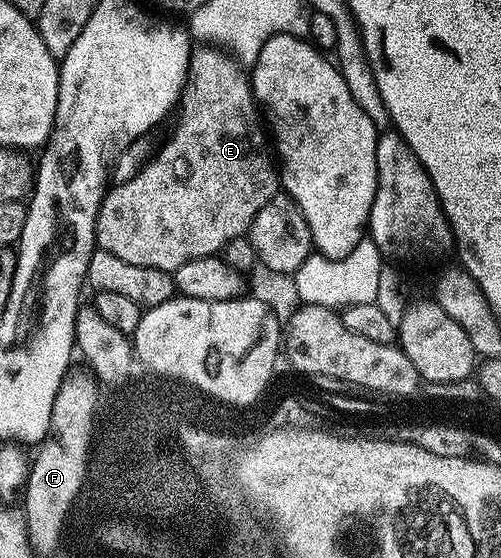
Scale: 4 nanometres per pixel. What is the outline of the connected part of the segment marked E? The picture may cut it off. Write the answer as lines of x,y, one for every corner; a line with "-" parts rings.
194,51
190,54
188,84
180,101
182,118
179,119
178,126
175,127
174,135
171,137
170,142
163,149
161,146
134,178
129,179
123,185
115,184
107,192
106,198
102,200
102,206
98,208
98,218
94,224
97,248
108,251
112,255
126,260
128,263
136,263
136,267
156,267
160,271
173,273
175,269
184,267
184,263
188,263
192,259
221,254
227,242
243,236
247,232
252,219
258,214
260,207
271,204
275,200
274,192
279,192
280,177
276,172
275,162
272,160
272,149
268,144
268,137
264,132
263,122
260,120
260,109
254,100
254,91
247,74
245,77
244,74
240,73
242,71
239,69
239,66
223,54
214,51
208,52
212,53
198,53
198,51

